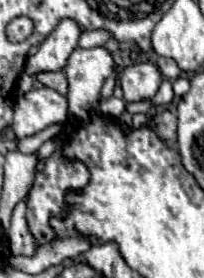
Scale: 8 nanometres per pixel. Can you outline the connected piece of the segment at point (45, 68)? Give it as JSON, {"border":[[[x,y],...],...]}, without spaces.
{"border":[[[61,20],[59,26],[43,40],[39,52],[27,58],[25,72],[35,76],[39,72],[59,72],[67,66],[67,58],[73,48],[77,48],[79,26],[73,20]]]}

